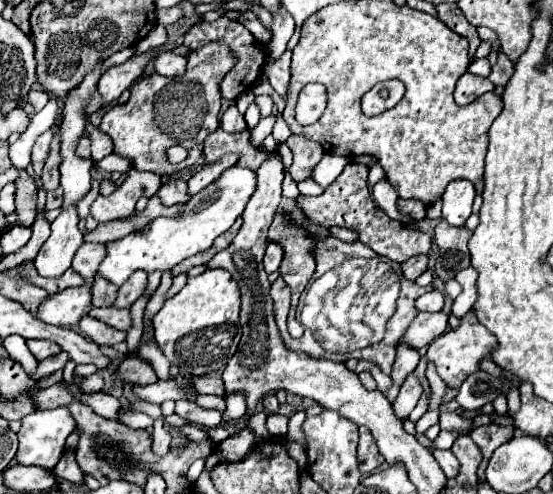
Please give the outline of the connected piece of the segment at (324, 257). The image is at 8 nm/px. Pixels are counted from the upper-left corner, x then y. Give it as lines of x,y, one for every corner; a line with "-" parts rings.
327,236
327,238
319,238
319,240
317,240
317,242
315,242
315,252
313,252
313,258
315,258
316,270
315,270
315,272
313,274
313,277
312,277
311,281
308,283
308,285
306,286
306,289
302,293
300,301
299,301
299,304
298,304
298,307
297,307
297,310
296,310
296,317
297,317
297,319
299,319
299,317
300,317
300,323
301,323
301,315
300,315
300,313
301,313
301,310
303,310
302,308
304,306
304,297
306,296
306,290
307,290
307,288
309,288
309,286
311,286
311,283
315,279
317,279
318,277
322,276
325,272
331,270
331,268
333,268
333,266
337,266
337,264
341,264
341,263
345,262
345,260
349,260
351,258
356,258
356,257
363,257
363,258
376,258
376,257
378,257
379,258
380,256
377,253
375,253
373,250
371,250
371,248
367,248
367,246
363,246
363,244
361,244
361,242
359,242
359,240
355,240
355,242
343,242
343,240
339,240
339,238
335,238
335,236

